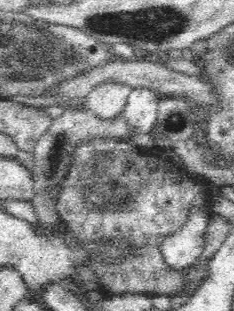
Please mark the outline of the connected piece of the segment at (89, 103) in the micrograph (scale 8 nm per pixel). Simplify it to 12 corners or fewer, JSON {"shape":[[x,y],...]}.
{"shape":[[104,82],[85,97],[84,108],[102,120],[125,109],[132,88]]}

